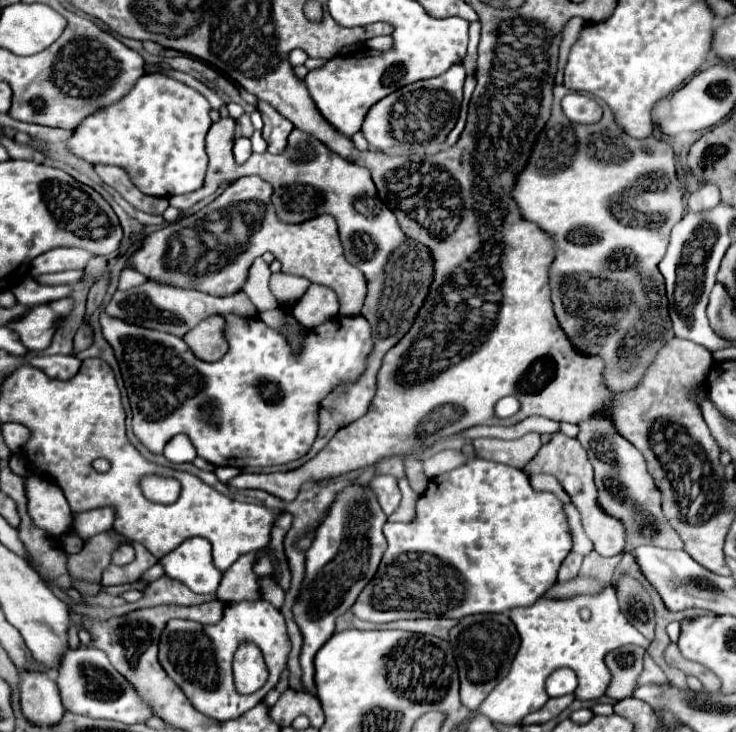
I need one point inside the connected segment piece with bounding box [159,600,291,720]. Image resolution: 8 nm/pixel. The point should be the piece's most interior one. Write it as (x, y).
(198, 657)

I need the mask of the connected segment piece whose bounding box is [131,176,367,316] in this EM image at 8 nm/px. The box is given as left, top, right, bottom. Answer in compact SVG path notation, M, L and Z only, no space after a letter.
M243 176L235 180L233 186L229 186L221 196L217 196L211 204L201 208L197 214L181 218L179 222L167 224L165 228L145 236L141 248L131 256L131 268L147 276L149 280L155 280L161 284L191 288L191 290L199 290L211 296L231 296L243 288L243 282L247 280L249 268L255 258L262 256L265 252L273 252L275 258L283 264L285 274L305 276L311 282L333 288L341 302L339 314L359 315L366 297L367 283L361 271L345 260L334 218L325 214L301 224L285 224L277 218L275 206L271 204L271 194L273 194L273 188L267 188L267 182L259 176Z

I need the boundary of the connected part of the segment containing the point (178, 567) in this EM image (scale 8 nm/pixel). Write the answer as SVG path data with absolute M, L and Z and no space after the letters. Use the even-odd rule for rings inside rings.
M191 538L159 560L165 574L187 585L197 594L215 594L223 572L215 568L211 544L205 538Z

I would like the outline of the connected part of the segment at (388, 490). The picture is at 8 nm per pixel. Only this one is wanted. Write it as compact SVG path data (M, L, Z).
M375 476L371 480L371 488L377 492L377 498L379 498L383 512L387 516L391 516L401 502L401 492L397 486L397 480L393 476Z

